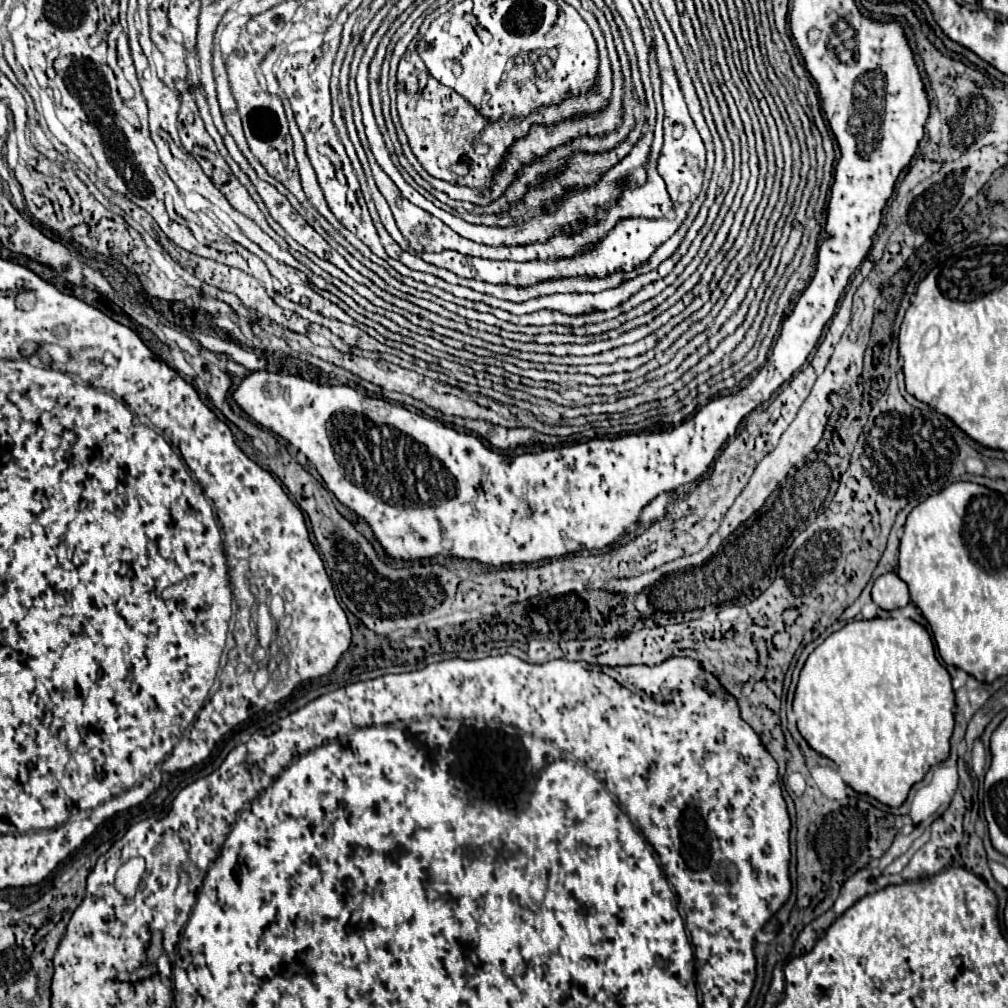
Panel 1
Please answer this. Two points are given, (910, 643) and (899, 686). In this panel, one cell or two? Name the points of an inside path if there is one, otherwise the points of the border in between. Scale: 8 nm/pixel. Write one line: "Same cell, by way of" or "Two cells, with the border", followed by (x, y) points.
Same cell, by way of (901, 689)

